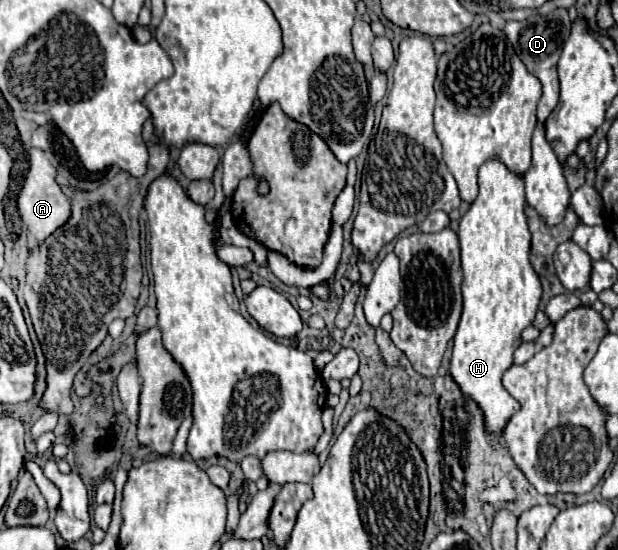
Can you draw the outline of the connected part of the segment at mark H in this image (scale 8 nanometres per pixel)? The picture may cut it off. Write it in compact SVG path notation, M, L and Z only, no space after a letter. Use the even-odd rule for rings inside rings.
M490 157L478 173L480 193L470 209L460 219L458 239L462 249L462 295L464 295L464 311L454 335L454 353L450 361L450 373L460 389L476 399L478 407L484 413L486 427L500 437L504 423L520 409L516 399L504 389L502 375L512 365L512 353L520 345L520 333L528 327L538 311L538 303L542 297L542 285L536 271L530 265L530 247L532 247L532 233L528 229L526 209L526 195L524 195L524 179L522 175L510 171L498 157Z

